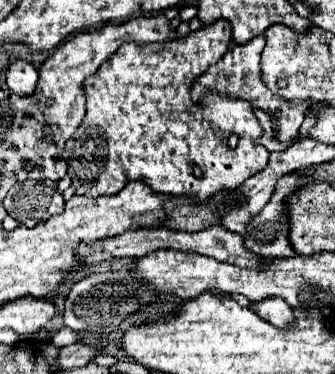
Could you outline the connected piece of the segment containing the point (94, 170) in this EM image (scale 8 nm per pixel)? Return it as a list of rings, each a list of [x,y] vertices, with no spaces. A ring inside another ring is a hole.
[[[217,20],[179,40],[147,46],[127,42],[109,60],[105,60],[99,70],[83,84],[87,114],[73,140],[69,140],[65,146],[65,162],[69,166],[67,174],[71,176],[77,194],[87,194],[93,198],[105,196],[111,192],[119,192],[129,180],[143,180],[155,192],[173,196],[189,194],[195,196],[197,202],[205,202],[221,188],[237,188],[249,176],[263,170],[267,166],[269,152],[265,146],[255,144],[263,136],[263,128],[255,120],[249,102],[241,102],[241,98],[225,98],[225,94],[217,94],[213,90],[209,90],[209,94],[205,94],[201,102],[193,102],[189,94],[191,82],[199,74],[203,74],[207,66],[215,64],[225,54],[225,50],[229,50],[229,44],[231,26],[227,20]],[[229,134],[237,134],[241,138],[235,148],[227,144]],[[191,164],[197,164],[201,168],[201,178],[193,176]]]

